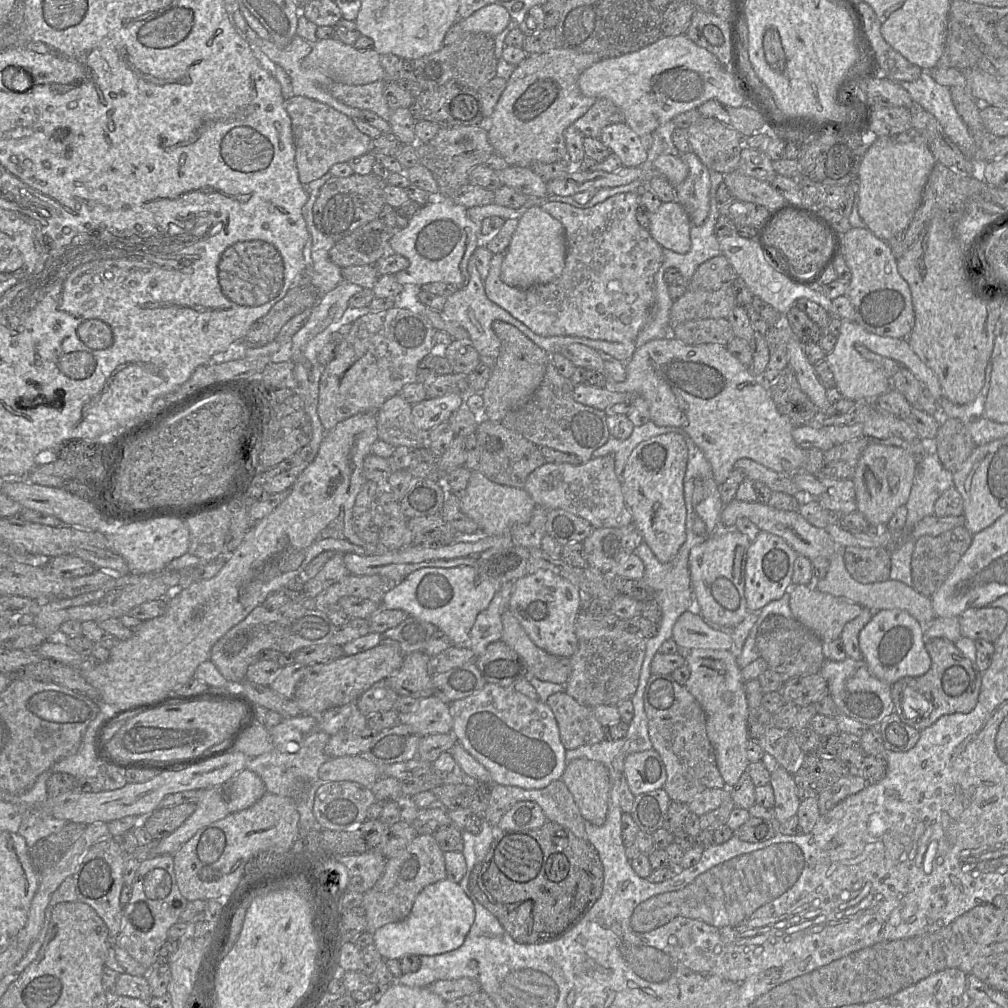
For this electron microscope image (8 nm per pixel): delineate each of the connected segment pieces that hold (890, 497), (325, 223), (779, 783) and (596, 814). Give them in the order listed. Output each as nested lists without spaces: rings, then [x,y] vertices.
[[[870,443],[862,452],[852,481],[855,487],[857,511],[863,514],[872,528],[883,528],[898,507],[906,505],[914,483],[918,458],[907,450]]]
[[[373,172],[367,175],[353,173],[348,177],[332,177],[321,187],[313,206],[314,224],[326,237],[335,242],[350,235],[357,228],[378,218],[385,205],[386,180]]]
[[[781,765],[770,774],[770,785],[774,792],[775,819],[782,823],[796,815],[801,800],[793,775]]]
[[[574,759],[567,763],[561,780],[572,794],[582,817],[595,826],[604,825],[610,792],[607,768],[594,760]]]

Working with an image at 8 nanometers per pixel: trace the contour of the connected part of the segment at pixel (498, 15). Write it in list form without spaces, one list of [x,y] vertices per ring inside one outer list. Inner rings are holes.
[[[496,3],[481,8],[468,18],[458,19],[458,22],[467,32],[496,37],[511,23],[511,17],[505,7]]]

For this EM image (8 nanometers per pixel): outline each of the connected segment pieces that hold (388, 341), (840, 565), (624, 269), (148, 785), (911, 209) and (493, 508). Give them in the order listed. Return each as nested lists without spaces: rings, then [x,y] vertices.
[[[403,304],[371,312],[353,322],[349,334],[339,343],[335,358],[323,368],[320,379],[317,413],[324,429],[329,431],[339,422],[359,413],[377,413],[384,402],[398,394],[405,385],[417,382],[419,363],[427,355],[436,353],[435,331],[426,317],[412,312]]]
[[[838,549],[829,561],[830,565],[826,576],[822,579],[815,579],[812,584],[820,592],[845,598],[870,610],[904,610],[913,616],[924,628],[929,626],[936,618],[931,597],[920,594],[913,587],[901,581],[888,579],[884,582],[862,584],[854,580],[845,567],[842,549]]]
[[[630,192],[609,197],[588,209],[578,209],[561,202],[543,204],[541,209],[561,222],[565,229],[566,259],[561,275],[550,283],[527,289],[508,286],[501,280],[504,253],[497,253],[491,258],[489,274],[484,280],[487,298],[539,336],[576,336],[608,342],[635,341],[654,312],[654,277],[664,258],[663,248],[637,221],[639,203],[639,193]]]
[[[234,750],[179,770],[156,773],[154,778],[143,783],[126,783],[124,787],[116,790],[103,790],[98,793],[72,791],[57,797],[47,795],[45,808],[56,819],[85,825],[94,822],[109,823],[127,816],[146,818],[157,810],[161,801],[170,794],[189,790],[221,788],[234,775],[246,769],[248,759],[244,753]]]
[[[921,136],[906,143],[879,137],[866,150],[856,180],[858,213],[874,235],[885,242],[898,237],[910,224],[936,160]]]
[[[473,470],[467,487],[459,494],[462,512],[479,527],[482,535],[500,535],[519,523],[527,523],[536,508],[535,502],[524,488],[500,485],[490,481],[480,471]]]

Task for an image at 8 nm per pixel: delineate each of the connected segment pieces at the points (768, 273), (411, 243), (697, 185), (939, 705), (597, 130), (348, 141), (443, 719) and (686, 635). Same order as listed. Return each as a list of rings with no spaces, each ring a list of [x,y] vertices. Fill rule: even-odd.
[[[730,234],[719,239],[722,254],[733,266],[737,278],[742,279],[753,295],[771,305],[781,314],[787,313],[799,299],[808,299],[824,307],[832,318],[832,300],[824,296],[818,288],[793,284],[787,277],[775,270],[765,259],[755,239],[745,239],[737,234]]]
[[[433,198],[420,208],[404,229],[393,232],[389,252],[402,255],[409,261],[407,269],[395,274],[396,280],[402,285],[443,282],[458,289],[466,287],[469,259],[482,243],[480,224],[470,220],[467,208],[454,203],[451,198]]]
[[[692,151],[681,154],[680,156],[687,164],[689,173],[684,182],[675,187],[676,201],[684,208],[691,220],[692,225],[700,226],[706,220],[710,210],[710,170]]]
[[[926,639],[926,649],[931,657],[931,667],[927,673],[921,676],[906,676],[895,682],[891,687],[893,711],[900,719],[908,725],[918,729],[920,732],[934,724],[941,716],[954,713],[969,713],[977,705],[983,672],[980,671],[976,662],[966,657],[955,645],[955,643],[943,639]],[[923,698],[928,700],[928,712],[921,719],[919,713],[922,711]]]
[[[597,99],[595,104],[573,126],[586,138],[599,139],[602,130],[611,124],[624,123],[622,110],[608,99]]]
[[[293,96],[284,102],[284,107],[291,119],[291,127],[295,144],[295,161],[299,180],[303,185],[317,180],[330,171],[337,163],[348,163],[349,160],[372,152],[372,139],[362,133],[354,125],[353,120],[322,102],[303,97]]]
[[[434,695],[419,700],[417,709],[401,714],[399,722],[410,725],[421,737],[452,732],[453,718],[449,704]]]
[[[687,610],[675,622],[672,639],[682,648],[733,651],[730,632],[712,628],[706,619]]]

